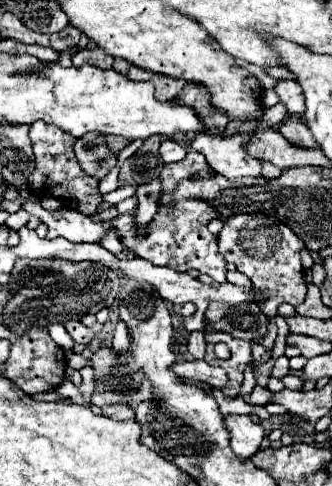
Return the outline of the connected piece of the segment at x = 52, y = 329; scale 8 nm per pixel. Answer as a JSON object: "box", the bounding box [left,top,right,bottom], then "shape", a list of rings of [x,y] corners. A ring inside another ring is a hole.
{"box":[48,325,74,351],"shape":[[[50,325],[48,327],[48,333],[50,333],[50,337],[64,349],[64,351],[70,351],[72,347],[74,347],[74,341],[72,341],[72,337],[68,335],[68,331],[60,325]]]}

